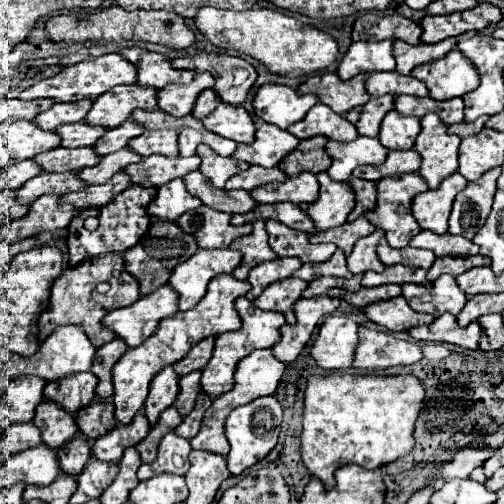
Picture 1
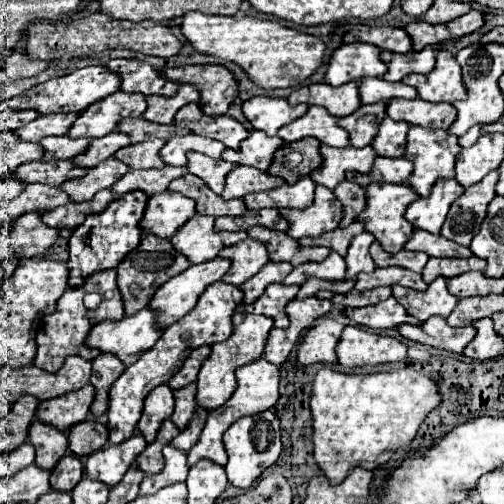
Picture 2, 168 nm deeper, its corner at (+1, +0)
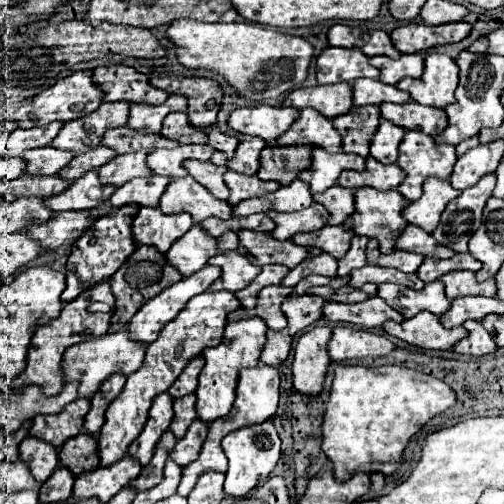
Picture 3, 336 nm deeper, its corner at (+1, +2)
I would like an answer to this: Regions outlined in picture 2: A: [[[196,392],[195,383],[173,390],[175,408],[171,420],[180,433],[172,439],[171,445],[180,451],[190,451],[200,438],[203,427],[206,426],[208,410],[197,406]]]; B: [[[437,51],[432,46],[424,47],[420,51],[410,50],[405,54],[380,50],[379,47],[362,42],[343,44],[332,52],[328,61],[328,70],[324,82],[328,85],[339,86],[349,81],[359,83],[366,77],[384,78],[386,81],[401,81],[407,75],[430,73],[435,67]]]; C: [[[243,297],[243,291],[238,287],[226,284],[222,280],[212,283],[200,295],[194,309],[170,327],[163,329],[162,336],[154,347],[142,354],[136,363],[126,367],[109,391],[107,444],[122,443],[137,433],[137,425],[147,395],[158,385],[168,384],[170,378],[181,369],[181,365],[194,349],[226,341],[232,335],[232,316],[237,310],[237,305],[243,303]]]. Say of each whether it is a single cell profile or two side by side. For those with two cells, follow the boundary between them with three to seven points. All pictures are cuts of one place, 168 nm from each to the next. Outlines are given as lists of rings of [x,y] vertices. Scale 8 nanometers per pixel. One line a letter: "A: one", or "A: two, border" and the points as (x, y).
A: two, border (197, 406), (190, 419), (181, 432)
B: two, border (381, 50), (379, 58), (386, 66), (383, 77)
C: one

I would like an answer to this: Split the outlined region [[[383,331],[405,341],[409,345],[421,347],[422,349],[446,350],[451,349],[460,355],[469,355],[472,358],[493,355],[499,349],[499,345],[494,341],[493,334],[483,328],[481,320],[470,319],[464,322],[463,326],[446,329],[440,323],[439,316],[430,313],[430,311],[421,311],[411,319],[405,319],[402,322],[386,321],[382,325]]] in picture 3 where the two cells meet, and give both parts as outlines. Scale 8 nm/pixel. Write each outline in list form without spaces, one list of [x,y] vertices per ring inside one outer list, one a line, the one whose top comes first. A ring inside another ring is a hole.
[[[421,311],[415,317],[402,322],[386,321],[382,328],[388,335],[409,345],[434,350],[453,350],[454,345],[469,335],[463,326],[446,329],[440,323],[439,316],[430,311]]]
[[[470,319],[464,322],[463,327],[468,330],[469,335],[454,345],[455,353],[477,358],[493,355],[499,349],[493,334],[483,328],[481,320]]]

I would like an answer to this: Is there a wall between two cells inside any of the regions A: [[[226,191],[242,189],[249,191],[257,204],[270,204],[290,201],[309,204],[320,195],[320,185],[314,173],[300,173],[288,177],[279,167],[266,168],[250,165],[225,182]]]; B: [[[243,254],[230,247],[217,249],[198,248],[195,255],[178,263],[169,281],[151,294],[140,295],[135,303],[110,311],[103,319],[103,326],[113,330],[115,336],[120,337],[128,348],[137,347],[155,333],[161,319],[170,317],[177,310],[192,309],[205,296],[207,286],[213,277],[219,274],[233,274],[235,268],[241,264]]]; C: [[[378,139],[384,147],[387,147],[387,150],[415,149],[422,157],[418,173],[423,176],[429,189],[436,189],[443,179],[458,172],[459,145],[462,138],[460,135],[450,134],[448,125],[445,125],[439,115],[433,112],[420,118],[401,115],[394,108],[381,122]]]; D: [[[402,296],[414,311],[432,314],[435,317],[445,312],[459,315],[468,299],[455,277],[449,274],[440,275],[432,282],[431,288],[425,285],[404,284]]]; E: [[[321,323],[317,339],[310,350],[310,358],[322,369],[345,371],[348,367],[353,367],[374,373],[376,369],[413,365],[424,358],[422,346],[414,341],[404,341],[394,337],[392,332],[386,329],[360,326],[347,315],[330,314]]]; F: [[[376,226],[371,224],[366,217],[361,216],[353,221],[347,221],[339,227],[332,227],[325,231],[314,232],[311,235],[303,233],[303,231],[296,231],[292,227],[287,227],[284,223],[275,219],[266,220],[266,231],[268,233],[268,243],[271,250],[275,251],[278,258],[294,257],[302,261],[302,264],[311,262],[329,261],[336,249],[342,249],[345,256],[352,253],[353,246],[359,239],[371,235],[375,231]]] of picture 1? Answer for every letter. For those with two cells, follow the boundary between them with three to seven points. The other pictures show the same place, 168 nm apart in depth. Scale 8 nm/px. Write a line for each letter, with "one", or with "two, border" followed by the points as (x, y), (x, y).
A: two, border (288, 178), (281, 182), (260, 184), (249, 191)
B: two, border (168, 281), (177, 294), (179, 309)
C: two, border (421, 118), (420, 130), (414, 140), (413, 148)
D: one
E: two, border (360, 326), (357, 330), (358, 342), (354, 350), (352, 366)
F: two, border (309, 235), (308, 239), (311, 242), (332, 242), (338, 248)

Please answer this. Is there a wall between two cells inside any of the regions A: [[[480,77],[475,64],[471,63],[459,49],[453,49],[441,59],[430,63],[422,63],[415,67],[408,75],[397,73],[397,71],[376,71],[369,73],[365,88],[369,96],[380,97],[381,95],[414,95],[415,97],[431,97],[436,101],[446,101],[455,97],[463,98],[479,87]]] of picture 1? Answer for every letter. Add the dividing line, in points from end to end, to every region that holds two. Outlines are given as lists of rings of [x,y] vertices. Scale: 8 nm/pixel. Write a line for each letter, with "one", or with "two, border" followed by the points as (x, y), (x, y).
A: two, border (409, 74), (412, 74), (424, 84), (428, 95)

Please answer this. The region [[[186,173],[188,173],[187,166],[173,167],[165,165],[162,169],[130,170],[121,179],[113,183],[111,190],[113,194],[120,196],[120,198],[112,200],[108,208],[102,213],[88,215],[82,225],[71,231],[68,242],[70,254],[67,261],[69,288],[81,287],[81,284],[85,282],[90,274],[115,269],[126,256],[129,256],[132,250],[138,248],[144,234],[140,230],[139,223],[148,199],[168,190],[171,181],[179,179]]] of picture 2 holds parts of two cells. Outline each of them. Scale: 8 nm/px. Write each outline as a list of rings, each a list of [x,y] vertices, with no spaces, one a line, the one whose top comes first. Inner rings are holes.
[[[165,165],[162,169],[130,170],[121,179],[112,184],[112,192],[122,196],[132,191],[143,191],[147,197],[159,195],[168,190],[171,181],[188,173],[187,166],[173,167]]]
[[[132,191],[120,196],[109,203],[108,208],[102,213],[88,215],[84,223],[76,230],[71,231],[68,242],[69,259],[67,266],[69,269],[69,288],[81,287],[89,277],[98,271],[115,269],[126,256],[135,248],[143,238],[144,232],[140,230],[139,223],[142,219],[149,197],[143,191]]]

